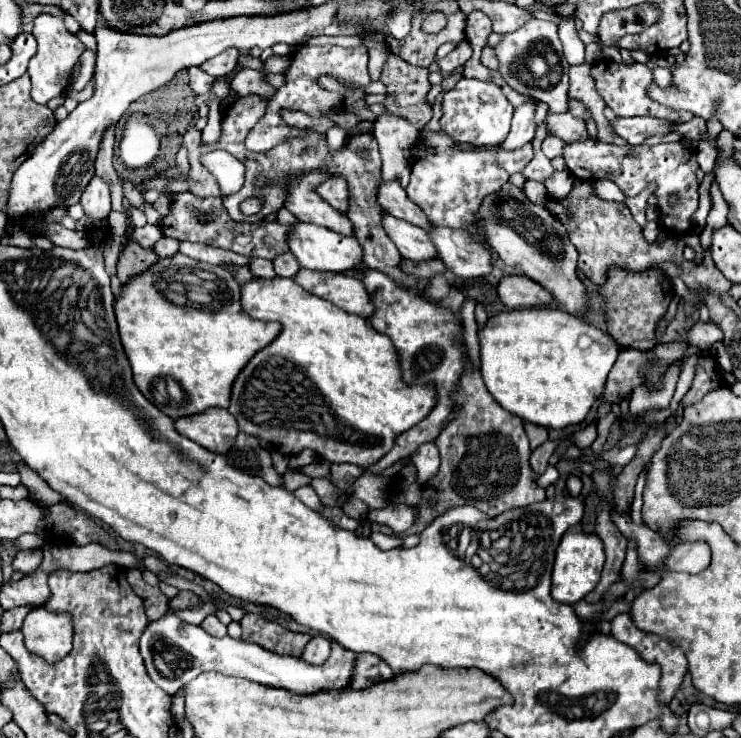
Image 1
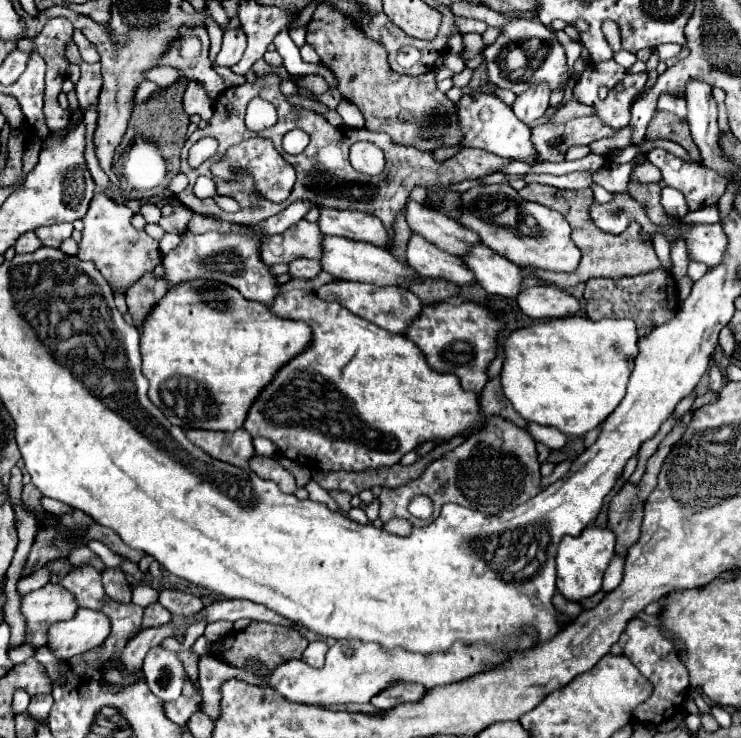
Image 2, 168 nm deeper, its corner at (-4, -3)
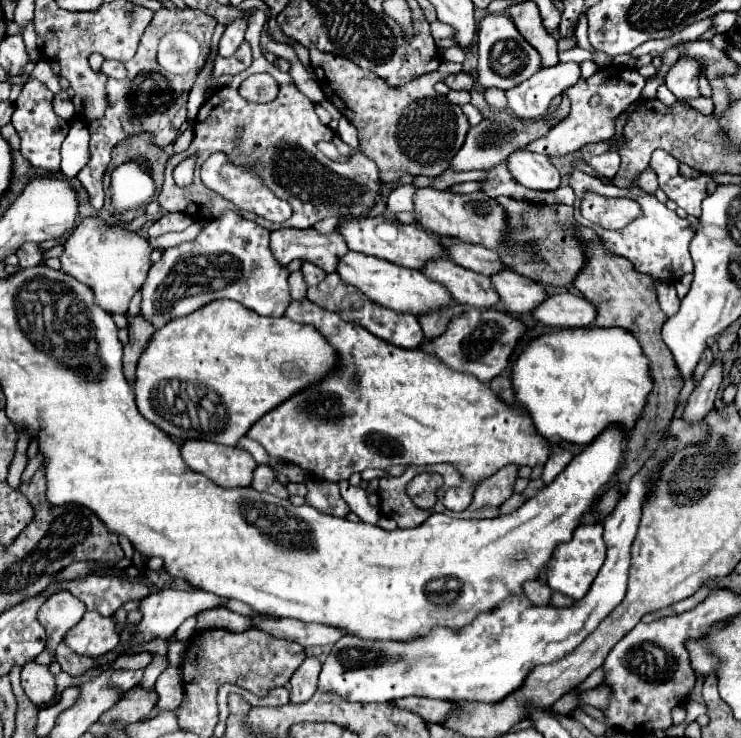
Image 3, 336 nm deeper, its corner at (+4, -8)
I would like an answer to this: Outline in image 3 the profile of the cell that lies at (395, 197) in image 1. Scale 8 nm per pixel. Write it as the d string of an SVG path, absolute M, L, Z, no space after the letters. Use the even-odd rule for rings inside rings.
M440 237L442 245L448 247L448 259L452 259L454 263L472 269L476 273L488 275L492 277L492 273L500 273L504 269L508 269L508 265L502 263L500 255L492 249L486 249L482 245L470 245L470 243L462 243L458 239L446 239Z

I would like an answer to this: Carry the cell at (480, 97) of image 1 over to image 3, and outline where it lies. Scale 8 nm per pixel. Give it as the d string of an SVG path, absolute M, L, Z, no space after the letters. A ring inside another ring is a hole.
M518 149L508 157L508 169L520 185L534 191L556 191L562 183L560 171L548 157L524 149Z

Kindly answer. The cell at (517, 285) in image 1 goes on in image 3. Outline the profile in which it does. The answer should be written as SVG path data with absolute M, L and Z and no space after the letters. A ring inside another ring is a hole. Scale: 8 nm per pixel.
M560 293L550 295L544 305L532 311L532 315L550 327L564 327L564 329L578 329L590 327L596 319L596 307L586 301L582 295Z

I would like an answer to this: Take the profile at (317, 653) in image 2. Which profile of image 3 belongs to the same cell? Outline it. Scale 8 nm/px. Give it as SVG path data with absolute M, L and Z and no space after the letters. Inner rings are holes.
M306 657L306 661L300 665L300 669L290 679L290 685L292 685L290 703L300 705L316 693L316 681L318 681L320 669L322 669L322 663L318 659Z

